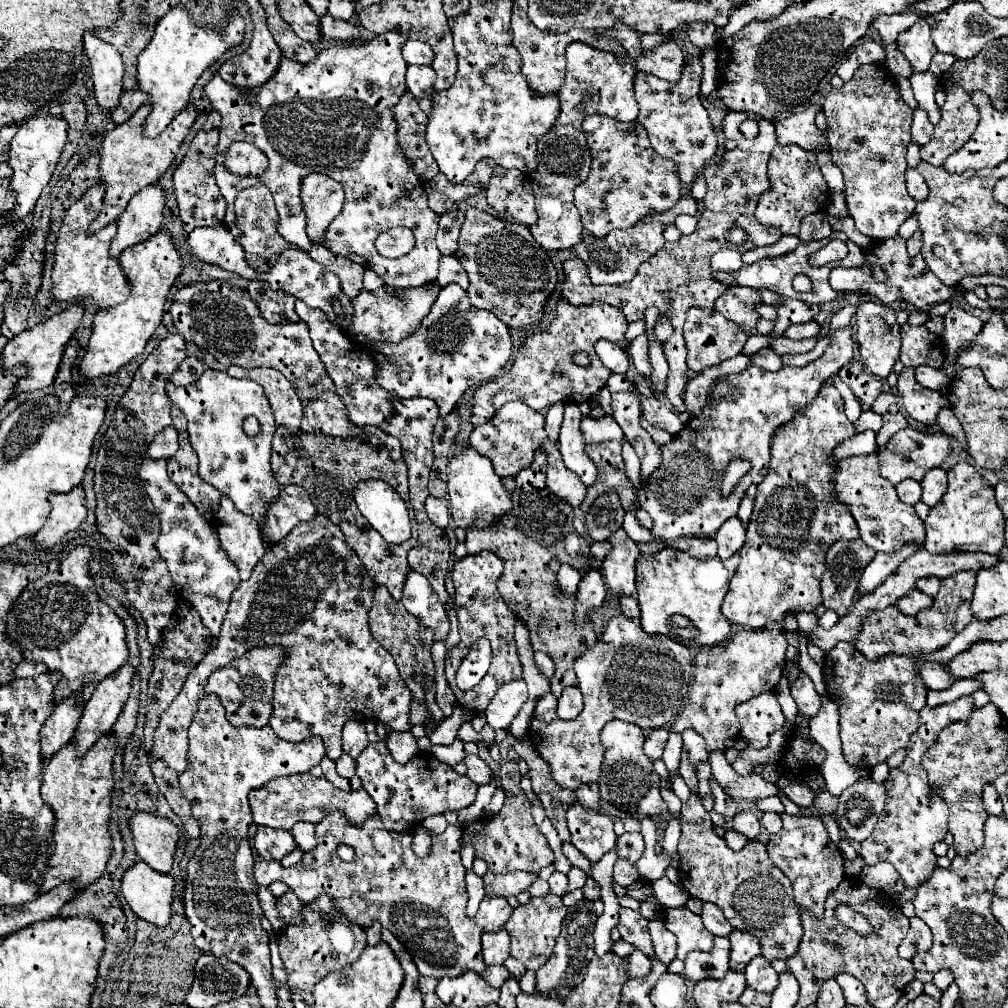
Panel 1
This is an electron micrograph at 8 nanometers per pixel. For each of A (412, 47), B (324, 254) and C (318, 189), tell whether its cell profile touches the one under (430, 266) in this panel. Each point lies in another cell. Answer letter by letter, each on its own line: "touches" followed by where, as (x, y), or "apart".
A: touches (402, 53)
B: touches (344, 256)
C: touches (305, 212)

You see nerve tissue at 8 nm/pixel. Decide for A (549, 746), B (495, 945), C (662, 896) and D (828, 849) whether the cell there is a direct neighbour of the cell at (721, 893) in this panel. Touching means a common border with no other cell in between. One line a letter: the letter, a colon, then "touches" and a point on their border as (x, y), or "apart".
A: apart
B: apart
C: touches (684, 889)
D: touches (785, 877)

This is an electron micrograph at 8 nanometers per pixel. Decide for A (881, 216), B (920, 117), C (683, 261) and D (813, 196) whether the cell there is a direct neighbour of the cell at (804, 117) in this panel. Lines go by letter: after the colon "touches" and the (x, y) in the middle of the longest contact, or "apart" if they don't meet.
A: touches (828, 143)
B: apart
C: touches (775, 134)
D: touches (799, 147)

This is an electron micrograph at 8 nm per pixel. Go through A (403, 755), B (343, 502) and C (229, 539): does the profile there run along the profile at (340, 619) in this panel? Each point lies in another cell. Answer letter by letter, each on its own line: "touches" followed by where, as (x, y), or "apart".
A: touches (400, 731)
B: touches (349, 545)
C: touches (255, 566)

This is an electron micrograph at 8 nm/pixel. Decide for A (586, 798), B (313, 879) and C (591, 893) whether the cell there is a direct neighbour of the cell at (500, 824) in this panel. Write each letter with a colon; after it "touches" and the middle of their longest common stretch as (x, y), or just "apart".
A: apart
B: touches (461, 836)
C: apart

